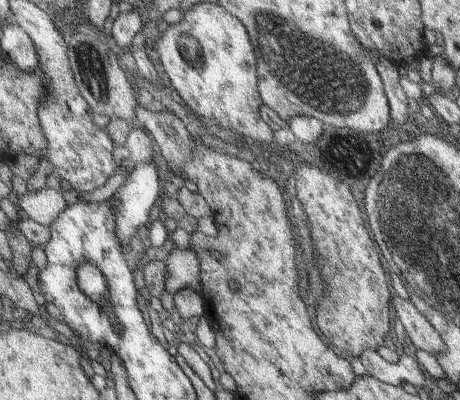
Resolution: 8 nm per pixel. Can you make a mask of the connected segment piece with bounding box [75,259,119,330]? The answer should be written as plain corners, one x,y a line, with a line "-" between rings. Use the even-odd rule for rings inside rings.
84,259
77,262
75,272
77,276
75,285
79,288
79,292
83,292
83,296
87,296
89,300
99,306
99,310
103,310
107,314
113,330
119,328
117,326
117,316
113,316
113,312
109,308
112,300
110,299
108,280
104,273
95,264
91,264

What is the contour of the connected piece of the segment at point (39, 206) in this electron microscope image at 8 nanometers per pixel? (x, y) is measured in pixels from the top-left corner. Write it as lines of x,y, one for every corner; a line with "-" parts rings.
43,186
41,190
19,194
17,196
19,209
29,219
49,227
49,224
59,216
59,212
65,210
65,200
57,190

